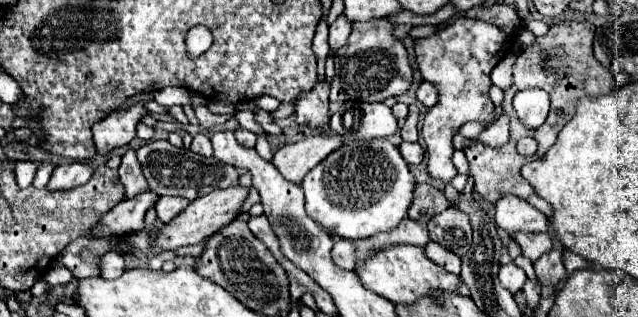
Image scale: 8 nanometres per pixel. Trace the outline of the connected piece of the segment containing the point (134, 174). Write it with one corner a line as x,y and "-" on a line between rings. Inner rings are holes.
128,149
128,153
122,157
122,165
120,165
120,181
126,189
126,199
132,199
134,195
140,195
142,191
148,189
148,183
142,175
142,167
136,161
136,153
132,149

